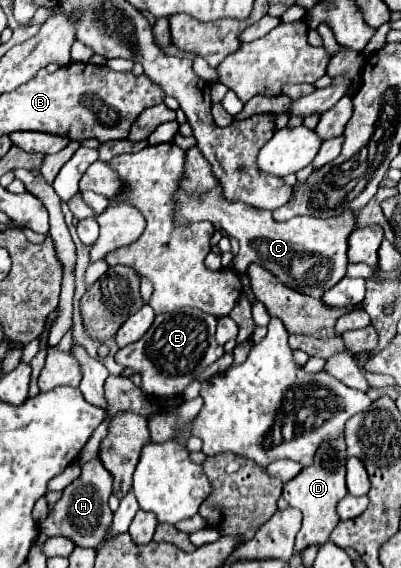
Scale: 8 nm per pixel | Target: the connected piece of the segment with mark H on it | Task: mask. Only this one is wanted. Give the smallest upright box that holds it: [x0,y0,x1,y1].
[40,458,112,548]

